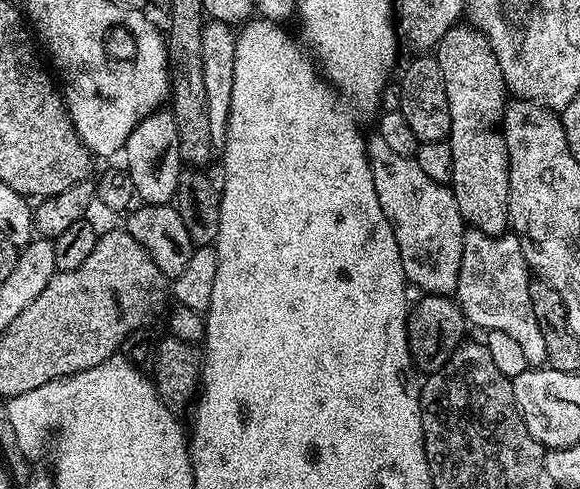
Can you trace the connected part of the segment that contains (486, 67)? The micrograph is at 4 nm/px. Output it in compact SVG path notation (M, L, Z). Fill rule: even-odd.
M468 23L452 25L435 46L439 71L443 71L443 87L447 91L447 103L451 111L451 127L447 138L451 147L453 179L451 188L461 217L469 229L478 229L492 237L500 237L510 228L509 223L509 156L501 121L505 118L507 90L503 71L499 71L499 59L491 51L491 43Z

